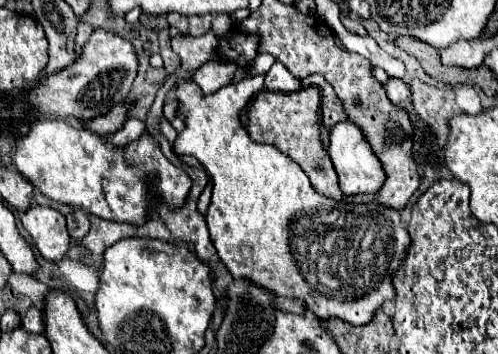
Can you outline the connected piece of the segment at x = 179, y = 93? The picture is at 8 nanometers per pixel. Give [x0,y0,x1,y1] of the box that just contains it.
[176,77,410,325]

